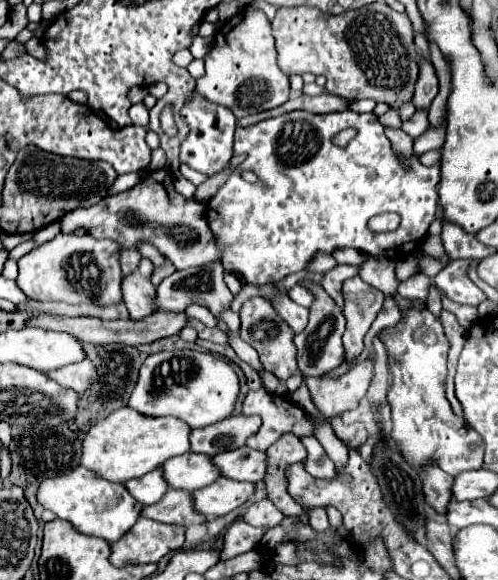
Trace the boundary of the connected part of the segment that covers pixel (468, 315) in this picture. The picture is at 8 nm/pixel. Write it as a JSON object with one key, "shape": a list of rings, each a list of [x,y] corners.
{"shape":[[[442,296],[442,306],[444,306],[446,310],[450,310],[452,314],[456,314],[460,326],[466,328],[466,330],[478,320],[478,308],[476,308],[476,306],[458,306],[458,304],[454,304],[454,302],[446,302],[444,296]]]}

